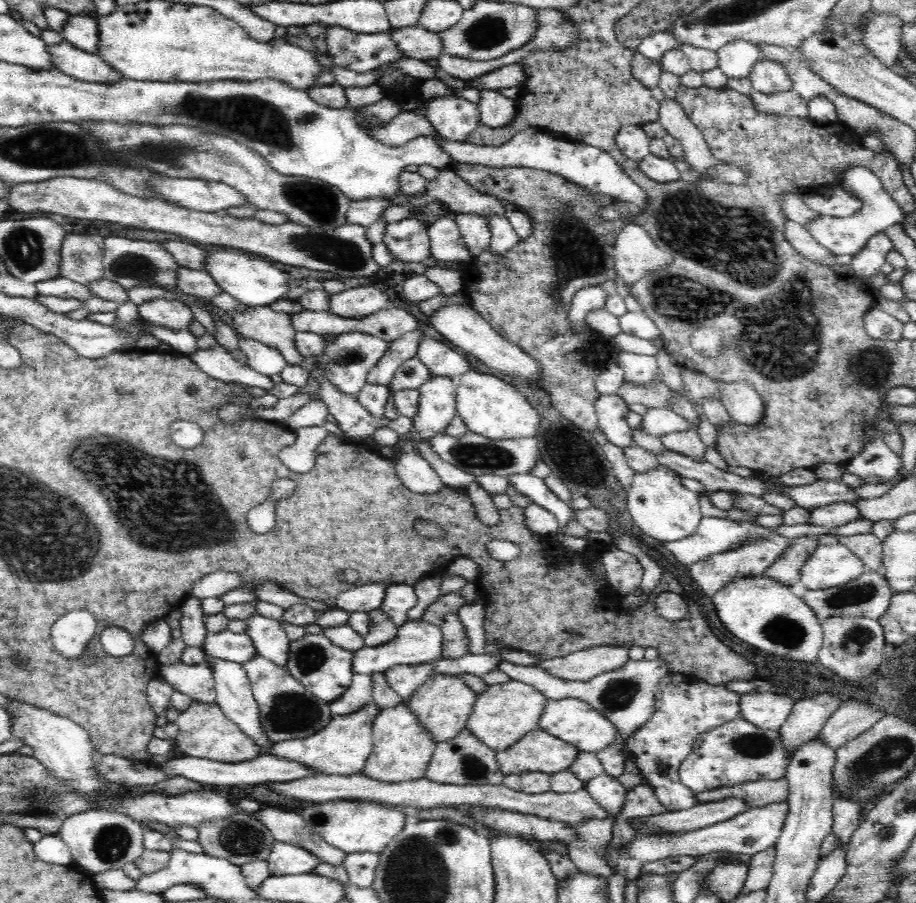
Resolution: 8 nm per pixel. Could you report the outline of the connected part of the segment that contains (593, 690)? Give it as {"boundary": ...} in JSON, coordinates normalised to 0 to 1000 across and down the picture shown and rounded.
{"boundary":[[[721,728],[714,731],[698,732],[687,729],[686,733],[677,740],[666,744],[656,744],[641,754],[622,754],[607,750],[590,736],[568,738],[550,731],[544,739],[550,746],[555,746],[558,753],[576,756],[592,765],[592,769],[599,774],[633,773],[664,794],[675,807],[675,817],[664,828],[652,833],[651,837],[659,848],[662,857],[676,862],[679,860],[682,852],[683,839],[680,836],[680,828],[684,826],[684,817],[712,793],[715,785],[715,769],[721,754],[733,745],[729,732]]]}

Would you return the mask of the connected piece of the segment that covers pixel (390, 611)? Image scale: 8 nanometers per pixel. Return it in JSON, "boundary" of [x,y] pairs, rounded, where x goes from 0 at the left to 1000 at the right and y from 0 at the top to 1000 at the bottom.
{"boundary":[[[428,646],[421,651],[417,676],[426,682],[432,694],[447,688],[445,678],[455,670],[455,660],[452,648]]]}

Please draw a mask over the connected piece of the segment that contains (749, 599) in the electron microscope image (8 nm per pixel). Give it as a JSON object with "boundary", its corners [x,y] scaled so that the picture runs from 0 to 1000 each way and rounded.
{"boundary":[[[833,637],[812,638],[782,656],[779,671],[793,698],[810,711],[871,735],[894,735],[894,720],[898,713],[897,688],[862,654],[862,649]]]}

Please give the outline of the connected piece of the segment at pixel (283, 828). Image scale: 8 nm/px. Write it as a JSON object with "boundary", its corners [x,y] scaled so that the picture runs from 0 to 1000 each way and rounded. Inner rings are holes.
{"boundary":[[[288,890],[286,897],[272,904],[286,910],[297,921],[300,931],[334,939],[338,945],[347,948],[350,956],[374,958],[378,945],[361,937],[349,927],[349,924],[342,921],[328,899]]]}

